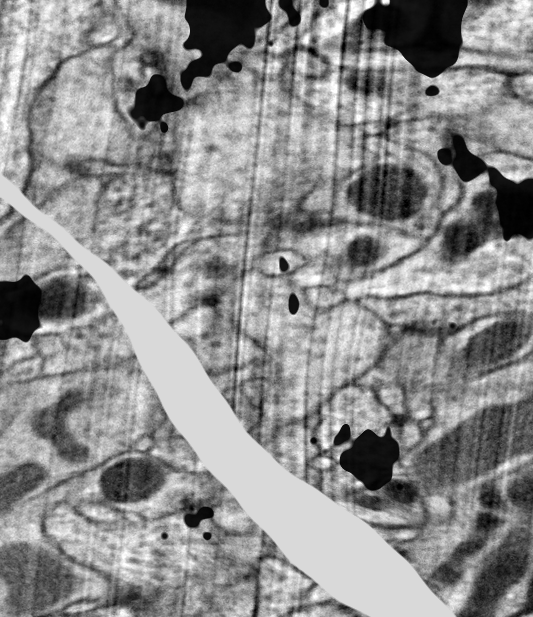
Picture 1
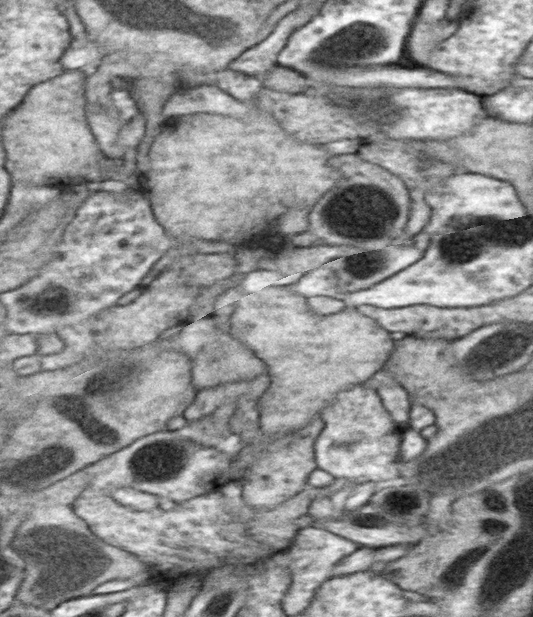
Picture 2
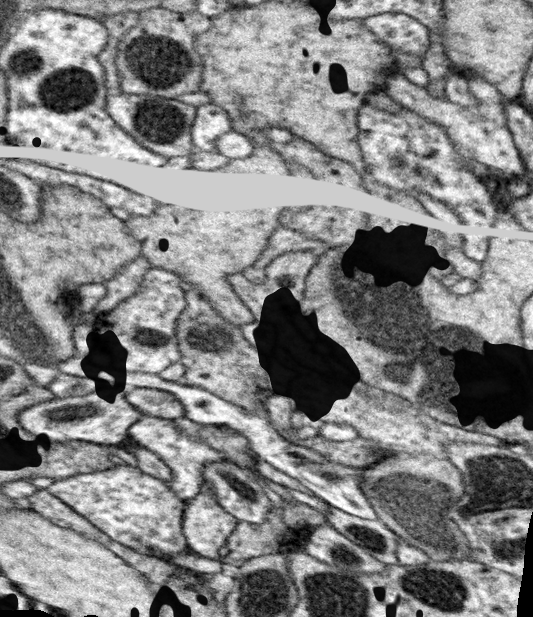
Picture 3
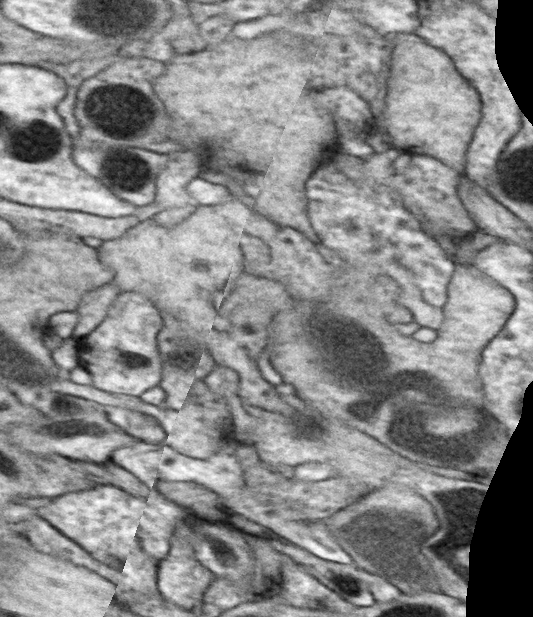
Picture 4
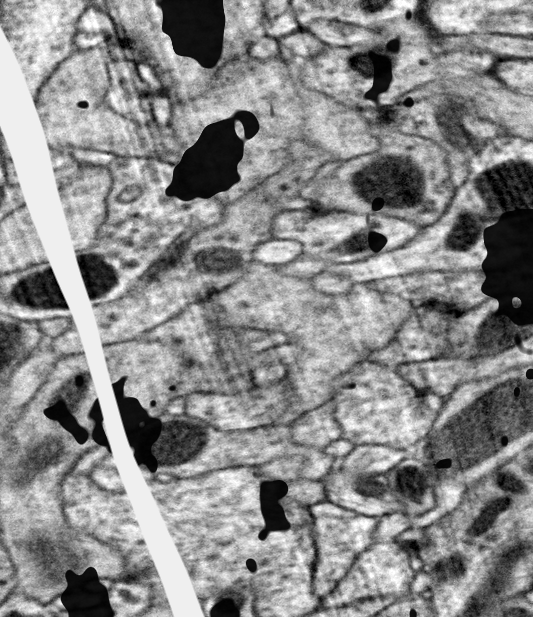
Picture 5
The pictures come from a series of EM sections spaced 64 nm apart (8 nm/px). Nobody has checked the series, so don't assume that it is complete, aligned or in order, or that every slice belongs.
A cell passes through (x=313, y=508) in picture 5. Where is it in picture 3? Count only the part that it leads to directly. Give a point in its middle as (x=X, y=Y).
(x=186, y=459)

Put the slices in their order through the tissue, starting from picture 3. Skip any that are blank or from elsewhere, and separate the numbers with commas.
3, 4, 2, 1, 5

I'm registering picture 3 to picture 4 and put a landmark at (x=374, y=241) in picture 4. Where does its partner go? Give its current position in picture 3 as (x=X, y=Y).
(x=421, y=179)

